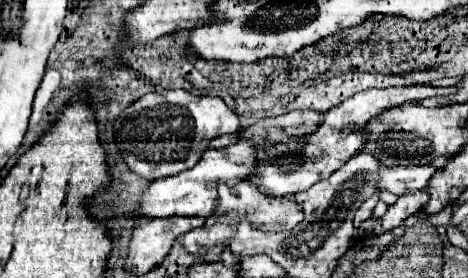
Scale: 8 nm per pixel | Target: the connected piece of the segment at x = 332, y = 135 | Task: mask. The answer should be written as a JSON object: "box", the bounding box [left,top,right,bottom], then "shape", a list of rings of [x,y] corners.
{"box":[250,85,452,197],"shape":[[[414,85],[414,87],[386,87],[386,89],[366,89],[350,99],[342,101],[338,107],[324,111],[324,121],[320,123],[316,133],[304,135],[304,139],[290,137],[288,143],[256,143],[258,167],[254,175],[250,175],[250,183],[254,183],[264,195],[286,197],[298,191],[310,189],[316,181],[330,177],[336,169],[340,169],[352,155],[356,155],[366,143],[364,127],[376,117],[382,109],[396,107],[402,103],[434,97],[434,95],[450,95],[452,87],[430,87],[430,85]]]}

